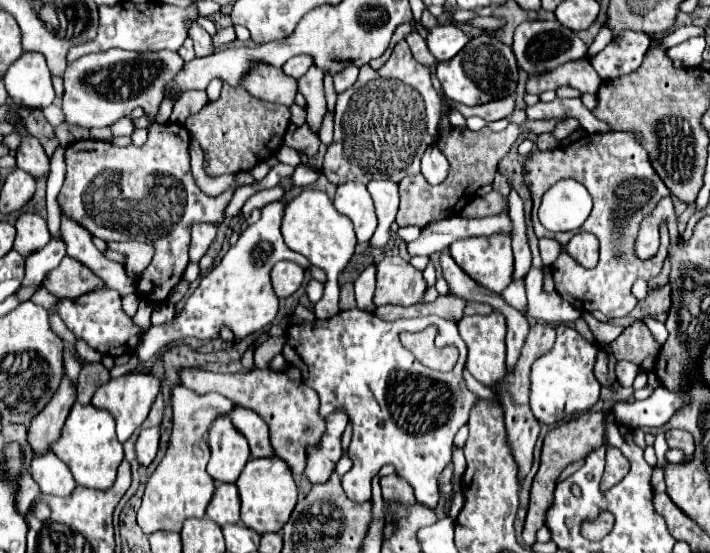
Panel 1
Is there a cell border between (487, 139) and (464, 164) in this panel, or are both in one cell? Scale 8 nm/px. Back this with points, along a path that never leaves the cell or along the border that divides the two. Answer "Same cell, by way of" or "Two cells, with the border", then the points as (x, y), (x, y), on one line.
Same cell, by way of (476, 151)

